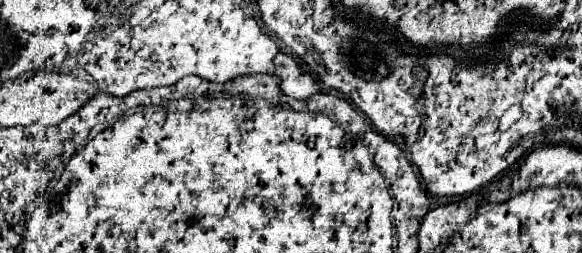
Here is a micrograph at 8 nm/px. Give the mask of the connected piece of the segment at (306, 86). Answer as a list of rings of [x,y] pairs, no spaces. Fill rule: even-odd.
[[[280,53],[274,61],[274,67],[276,67],[276,75],[282,79],[280,87],[284,89],[286,95],[306,101],[312,95],[320,93],[320,85],[306,63],[298,61],[298,65],[296,65],[294,57]]]

